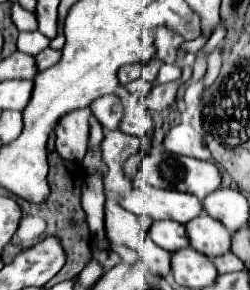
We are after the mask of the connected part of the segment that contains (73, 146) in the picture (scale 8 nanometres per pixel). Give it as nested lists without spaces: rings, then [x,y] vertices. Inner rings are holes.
[[[87,107],[61,117],[61,121],[55,127],[55,147],[61,157],[71,161],[83,161],[89,141],[89,117],[91,111]]]

